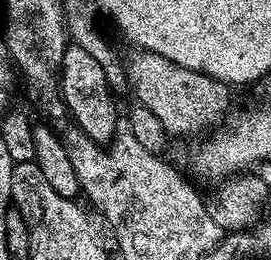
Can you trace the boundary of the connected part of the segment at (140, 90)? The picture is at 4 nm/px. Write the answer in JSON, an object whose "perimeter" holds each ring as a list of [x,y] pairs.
{"perimeter":[[[137,52],[129,66],[127,62],[127,86],[133,89],[136,101],[155,114],[169,136],[208,131],[224,123],[221,121],[229,110],[230,87],[226,83],[198,70],[183,68],[158,54]]]}

